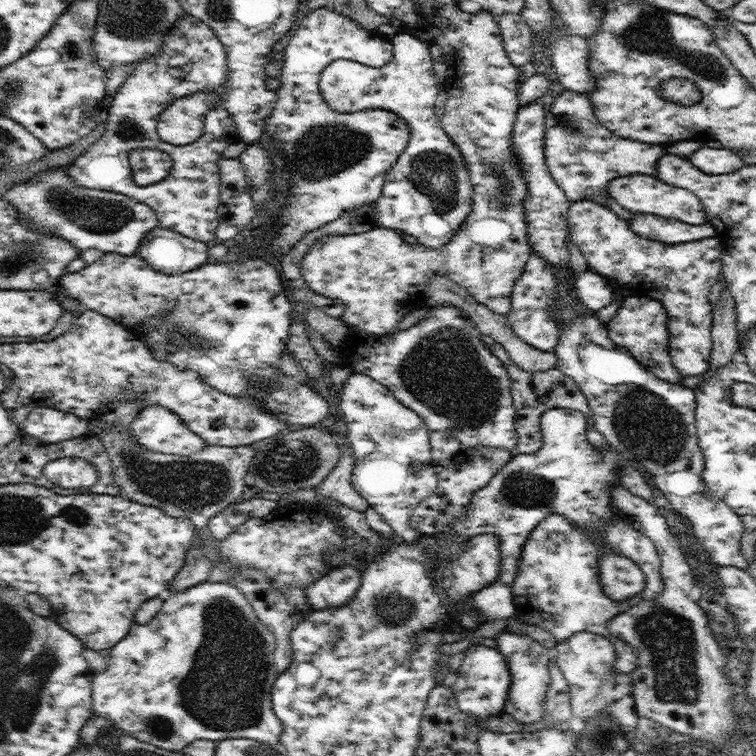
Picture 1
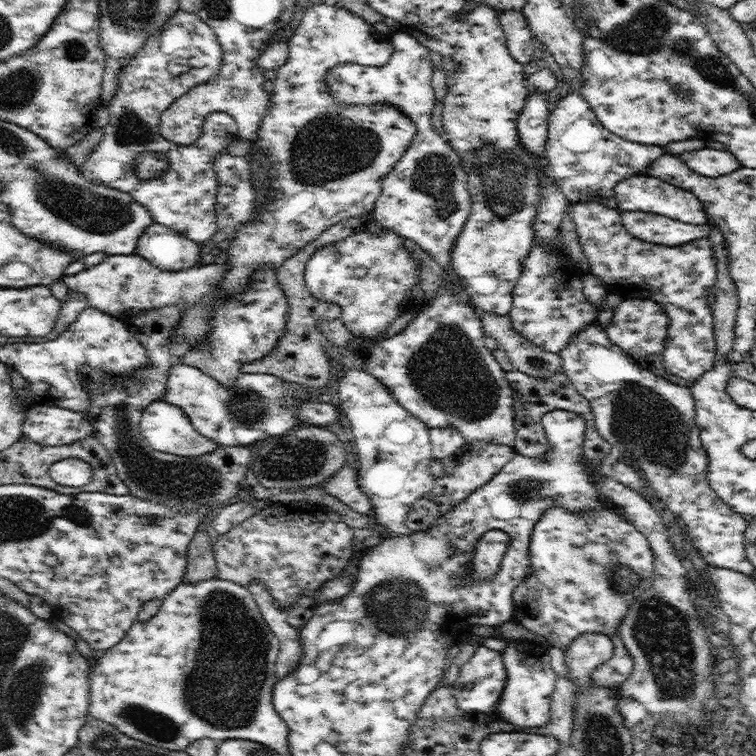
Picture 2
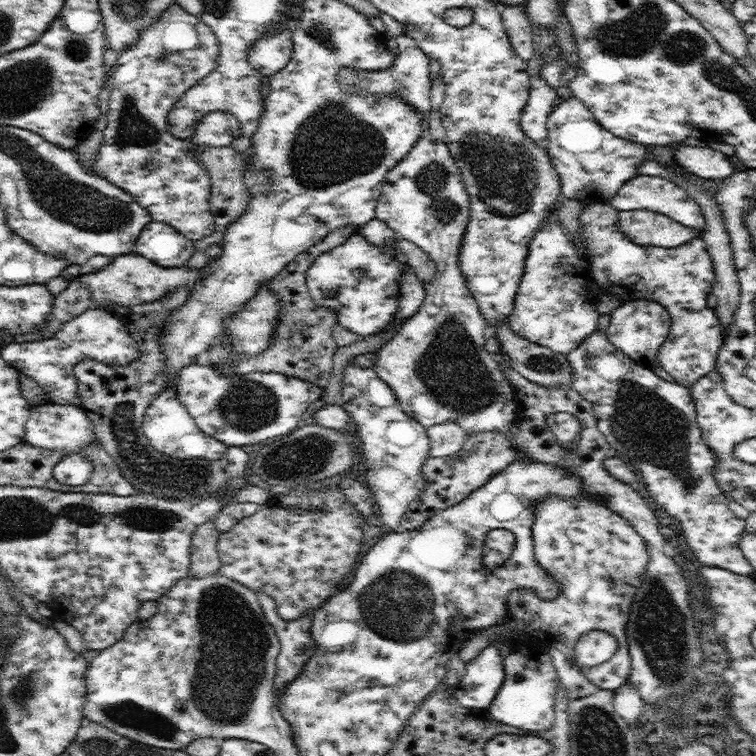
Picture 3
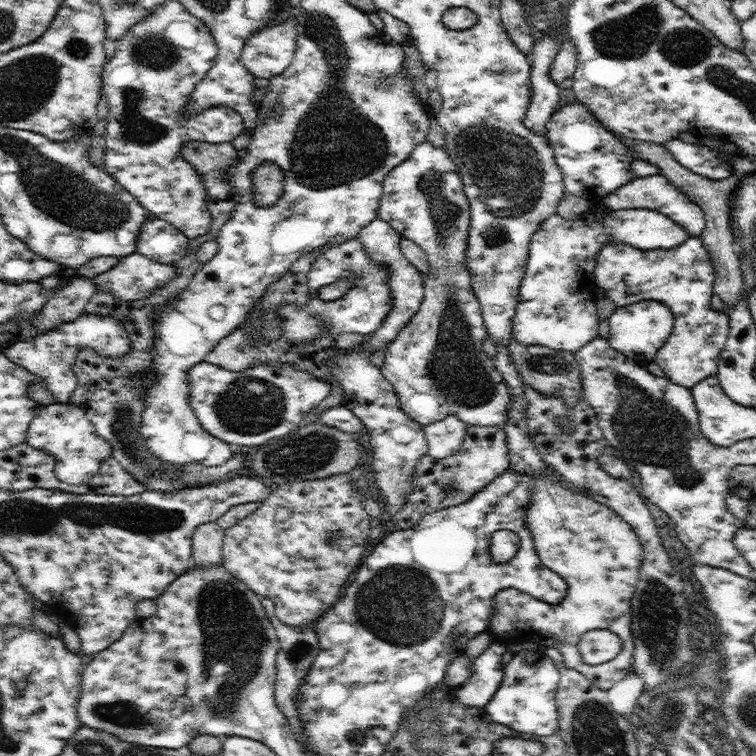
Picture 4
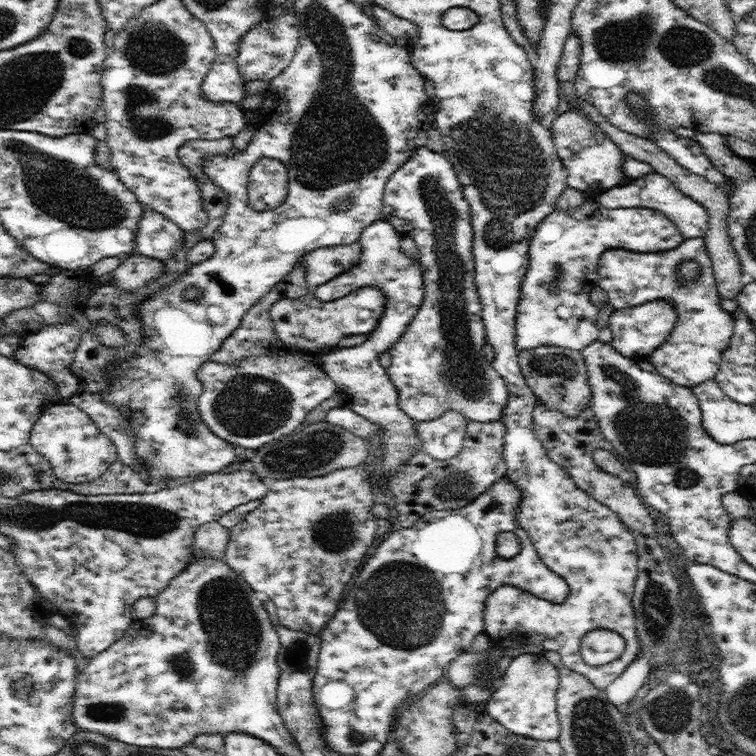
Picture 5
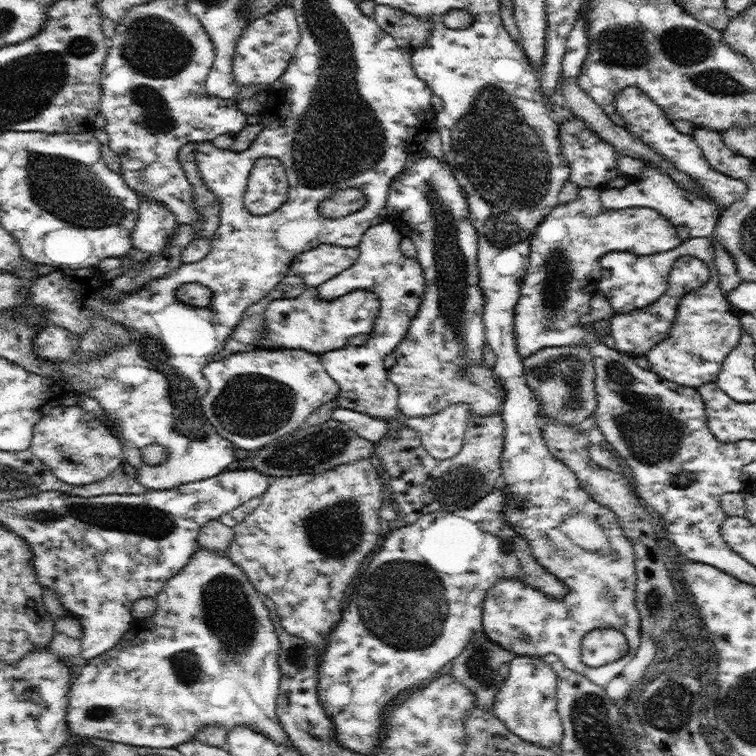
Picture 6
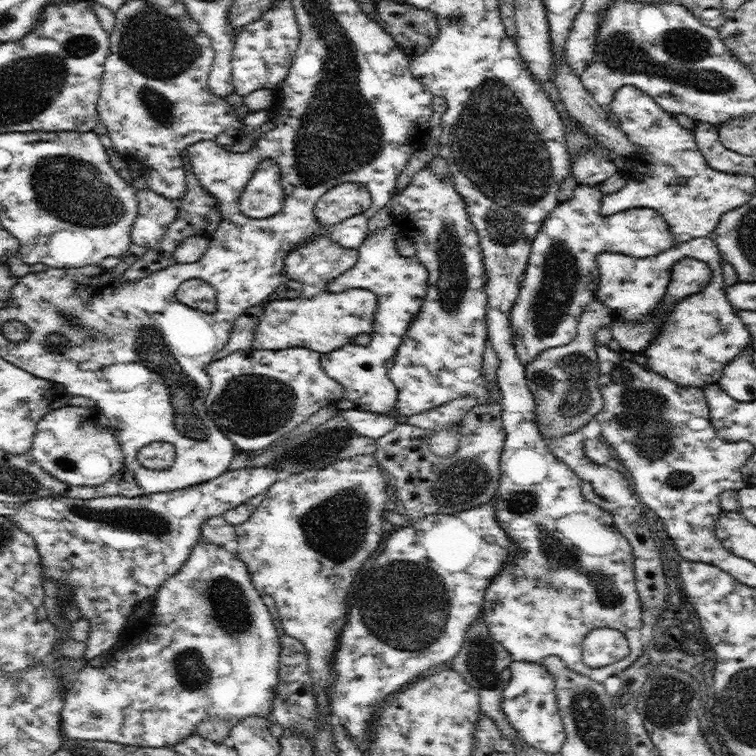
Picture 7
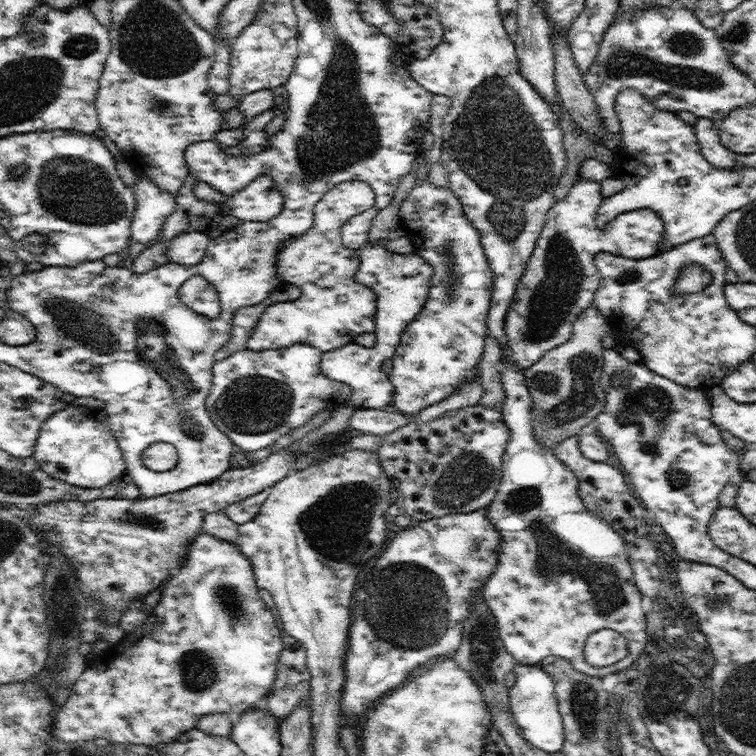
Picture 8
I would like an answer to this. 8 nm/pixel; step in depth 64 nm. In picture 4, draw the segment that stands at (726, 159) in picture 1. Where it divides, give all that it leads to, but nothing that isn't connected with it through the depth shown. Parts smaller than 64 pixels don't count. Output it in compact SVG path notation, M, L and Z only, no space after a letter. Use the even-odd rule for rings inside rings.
M674 137L665 142L665 147L682 166L712 180L724 180L732 174L732 166L726 164L719 154L704 144L694 144Z

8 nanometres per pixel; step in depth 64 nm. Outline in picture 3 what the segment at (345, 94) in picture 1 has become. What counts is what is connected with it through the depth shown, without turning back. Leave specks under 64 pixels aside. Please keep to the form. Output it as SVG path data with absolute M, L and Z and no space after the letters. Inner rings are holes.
M406 34L395 38L398 47L398 57L392 67L384 71L356 71L356 69L340 69L338 82L344 86L344 94L362 94L364 98L371 96L380 98L384 94L394 94L412 105L422 114L422 135L414 144L412 150L391 168L385 176L382 195L375 208L375 217L385 222L395 232L395 237L408 239L417 244L433 260L437 273L425 285L425 299L420 310L411 318L403 321L402 328L387 340L376 355L378 360L372 368L379 378L384 380L395 392L402 410L417 420L424 428L434 424L442 424L447 420L457 422L466 435L477 432L498 431L507 437L516 426L515 391L513 385L505 378L499 369L499 364L486 350L485 340L488 338L487 320L482 316L478 303L467 287L467 280L459 263L459 252L466 227L470 220L470 200L466 185L455 158L451 155L446 141L437 142L430 137L427 119L430 116L430 58L420 51L416 41Z

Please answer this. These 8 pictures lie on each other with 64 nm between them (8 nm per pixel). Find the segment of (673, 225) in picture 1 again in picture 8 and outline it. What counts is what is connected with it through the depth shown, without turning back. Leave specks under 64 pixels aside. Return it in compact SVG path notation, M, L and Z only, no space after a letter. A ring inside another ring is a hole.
M580 176L575 182L570 193L559 197L548 211L544 228L506 313L509 360L524 371L536 364L545 352L572 337L574 321L589 306L593 306L601 279L595 265L598 253L617 254L636 260L656 255L665 248L661 244L664 223L659 214L646 208L630 210L618 214L604 228L599 228L595 216L604 200L601 184Z

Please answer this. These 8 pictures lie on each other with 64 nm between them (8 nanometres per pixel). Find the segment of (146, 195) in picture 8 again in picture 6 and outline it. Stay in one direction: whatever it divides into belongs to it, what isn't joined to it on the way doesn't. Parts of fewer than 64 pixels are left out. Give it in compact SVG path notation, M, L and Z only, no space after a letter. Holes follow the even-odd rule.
M150 198L141 199L139 215L131 236L133 247L150 255L163 253L178 224L172 212L160 202Z

